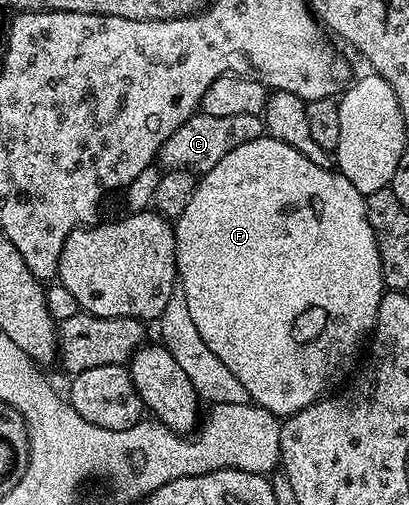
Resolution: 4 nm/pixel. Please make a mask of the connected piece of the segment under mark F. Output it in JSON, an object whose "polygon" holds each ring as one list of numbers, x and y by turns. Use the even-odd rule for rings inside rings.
{"polygon":[[265,135,250,143,242,143,242,147,234,147,230,155,214,163,214,167,197,180,194,195,190,195,190,204,180,217,175,218,174,228,178,288,186,295,190,319,194,319,194,327,198,335,202,335,206,347,210,347,210,351,214,351,214,355,218,355,218,359,234,371,234,379,242,382,242,387,246,387,249,398,255,404,278,418,287,419,325,396,329,392,328,385,339,386,353,372,372,328,376,326,378,307,386,290,374,231,366,215,366,197,358,191,358,187,354,187,354,183,350,183,350,179,343,177,335,168,323,169,318,167,318,163,310,163,310,159,294,151,294,147,286,147,286,143]]}

